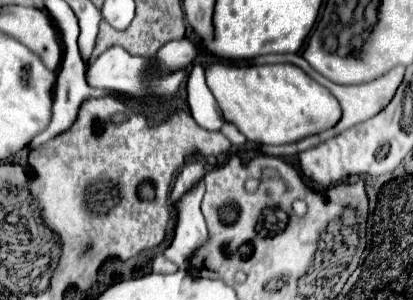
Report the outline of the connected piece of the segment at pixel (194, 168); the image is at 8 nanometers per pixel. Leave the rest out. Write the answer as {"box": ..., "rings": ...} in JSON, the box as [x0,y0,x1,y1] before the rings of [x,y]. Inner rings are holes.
{"box":[170,161,204,203],"rings":[[[192,161],[192,163],[186,163],[180,171],[180,175],[176,177],[176,183],[172,187],[172,193],[170,193],[170,199],[172,203],[180,199],[180,195],[184,195],[198,179],[204,177],[204,167],[200,161]]]}

